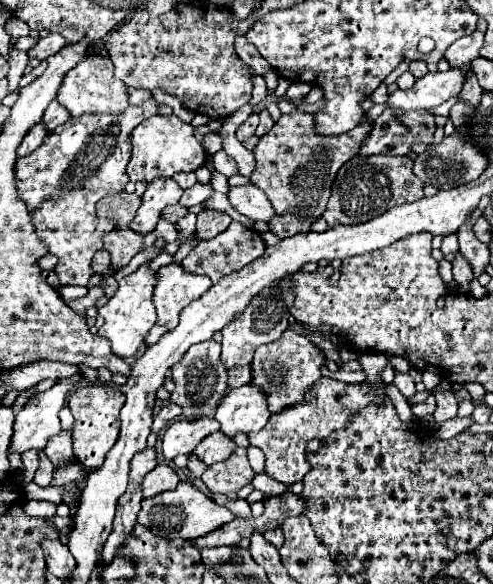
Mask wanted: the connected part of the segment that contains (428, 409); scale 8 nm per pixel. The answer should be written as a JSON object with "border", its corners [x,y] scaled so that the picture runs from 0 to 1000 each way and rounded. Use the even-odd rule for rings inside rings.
{"border":[[[870,676],[866,687],[858,690],[830,690],[834,704],[842,707],[842,714],[862,714],[862,711],[874,711],[882,704],[882,680]]]}

